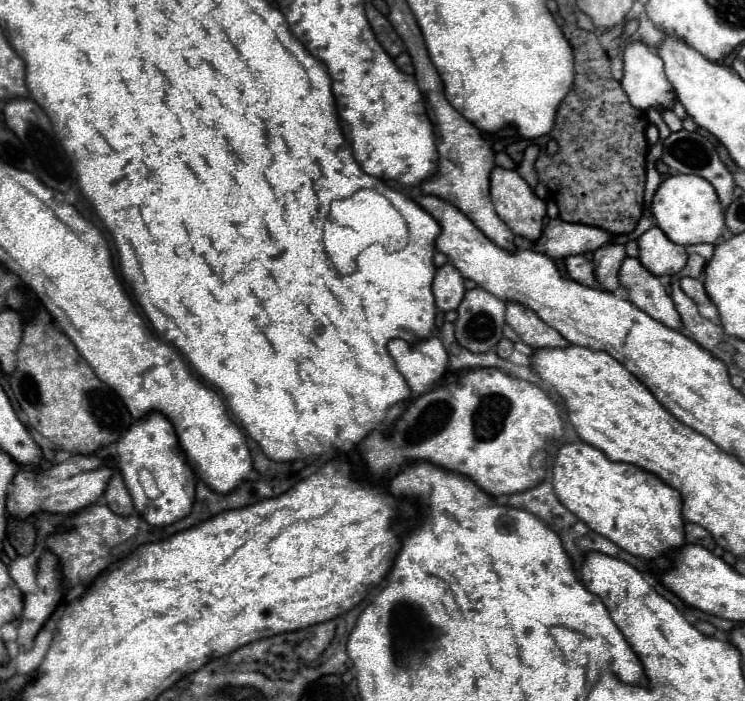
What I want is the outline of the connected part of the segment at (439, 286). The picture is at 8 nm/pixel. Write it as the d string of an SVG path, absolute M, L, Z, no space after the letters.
M445 263L443 267L439 267L433 279L435 305L441 311L457 309L459 301L463 299L463 293L465 293L465 285L459 271L451 263Z

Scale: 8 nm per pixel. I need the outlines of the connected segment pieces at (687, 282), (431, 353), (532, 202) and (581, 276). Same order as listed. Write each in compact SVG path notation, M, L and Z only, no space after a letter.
M683 277L681 279L681 289L685 291L685 295L689 295L695 303L709 303L709 297L703 289L703 283L699 279L693 277Z
M429 337L425 341L421 339L415 345L403 339L391 339L387 349L395 359L399 373L405 377L413 397L423 395L447 371L449 359L439 337Z
M495 167L491 171L489 177L491 183L491 201L495 205L497 215L507 223L507 227L515 233L521 235L529 241L535 241L535 237L539 237L541 229L543 229L543 217L545 217L545 201L539 199L531 187L527 185L527 181L517 173L517 171L509 171L503 167Z
M571 255L571 257L565 257L563 263L567 269L567 275L573 281L577 281L585 287L595 287L595 275L591 269L591 261L587 261L583 255Z

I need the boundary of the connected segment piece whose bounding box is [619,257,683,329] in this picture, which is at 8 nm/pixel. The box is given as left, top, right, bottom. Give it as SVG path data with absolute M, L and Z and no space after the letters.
M625 257L619 275L621 275L619 283L627 291L627 297L635 307L643 309L647 315L651 315L655 321L667 327L673 329L683 327L679 313L671 297L667 295L665 287L661 285L659 277L649 273L637 259Z

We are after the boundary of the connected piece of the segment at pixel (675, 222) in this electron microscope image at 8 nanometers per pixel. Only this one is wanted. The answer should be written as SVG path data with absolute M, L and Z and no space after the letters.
M671 175L667 177L659 189L650 206L657 225L663 233L675 241L677 245L695 245L695 243L715 243L725 227L723 209L717 199L717 193L709 181L703 181L699 175Z

